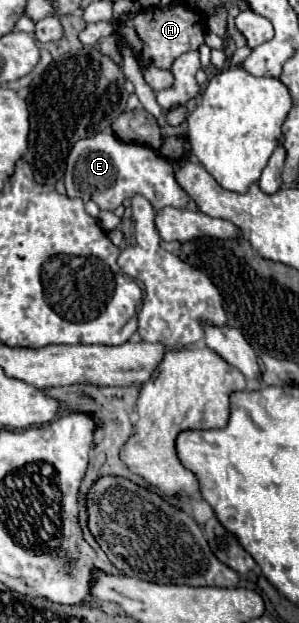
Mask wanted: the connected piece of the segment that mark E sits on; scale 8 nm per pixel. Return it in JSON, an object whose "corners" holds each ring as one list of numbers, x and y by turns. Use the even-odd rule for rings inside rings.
{"corners":[[95,135,93,139,81,139,75,143,67,157,65,187,69,197,79,197,83,201,95,201,99,209,113,211,123,199,133,195,143,195,153,205,155,213,163,207,187,207,191,201,185,189,175,179,175,165,163,159,149,147,137,147,137,143,121,143,115,135]]}

